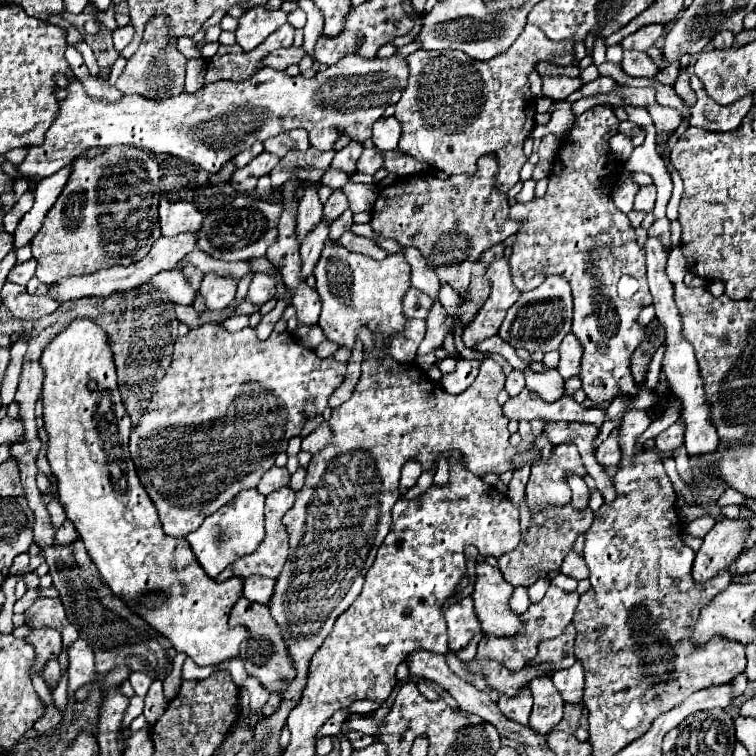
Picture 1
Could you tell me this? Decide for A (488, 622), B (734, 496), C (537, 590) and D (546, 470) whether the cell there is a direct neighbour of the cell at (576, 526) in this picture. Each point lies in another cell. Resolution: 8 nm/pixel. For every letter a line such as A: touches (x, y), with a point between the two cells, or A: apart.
A: touches (505, 578)
B: apart
C: touches (537, 580)
D: touches (551, 505)

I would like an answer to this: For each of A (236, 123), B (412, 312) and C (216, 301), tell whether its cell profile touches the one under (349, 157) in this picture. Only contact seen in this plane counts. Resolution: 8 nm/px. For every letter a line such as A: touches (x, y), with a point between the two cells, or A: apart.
A: touches (357, 140)
B: apart
C: apart

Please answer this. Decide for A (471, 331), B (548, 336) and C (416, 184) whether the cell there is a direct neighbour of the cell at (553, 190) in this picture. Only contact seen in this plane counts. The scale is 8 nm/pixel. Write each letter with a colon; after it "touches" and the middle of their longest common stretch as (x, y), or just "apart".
A: touches (511, 277)
B: touches (570, 292)
C: touches (514, 220)

